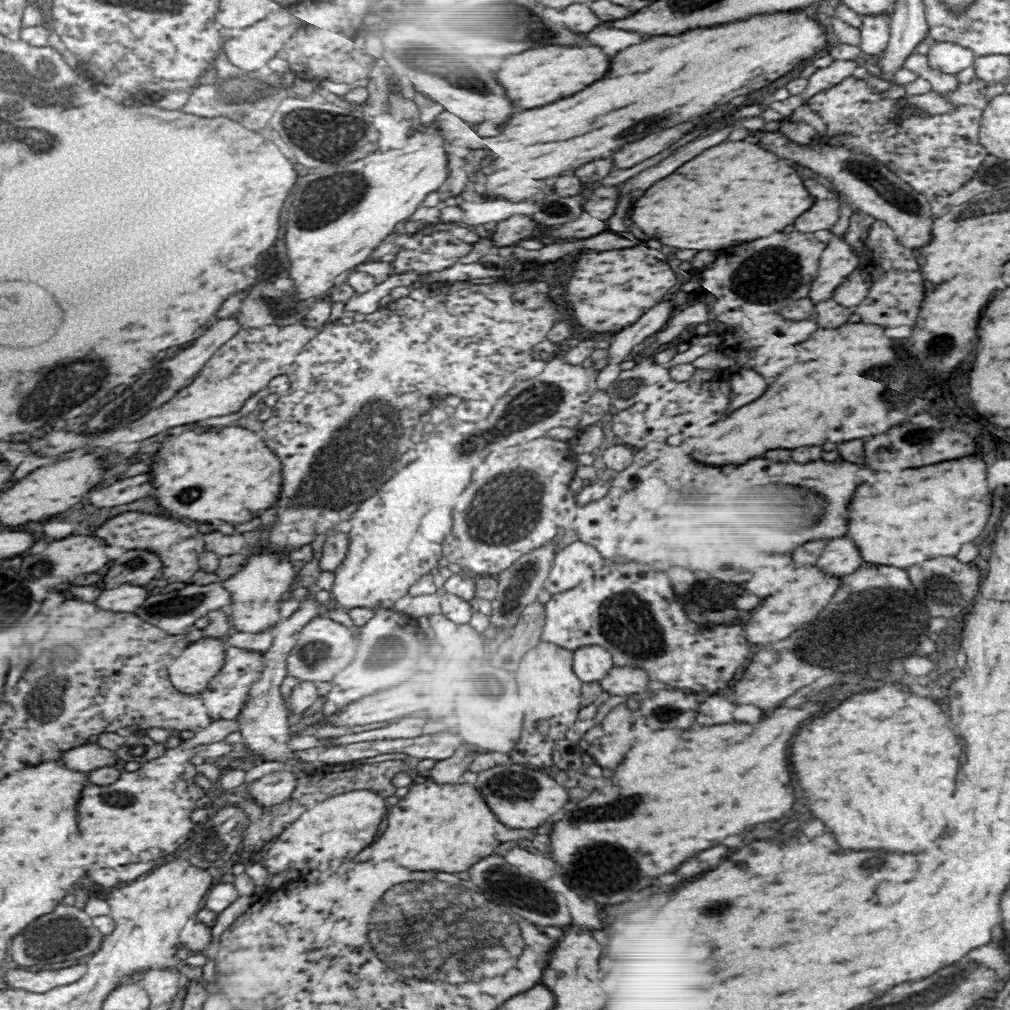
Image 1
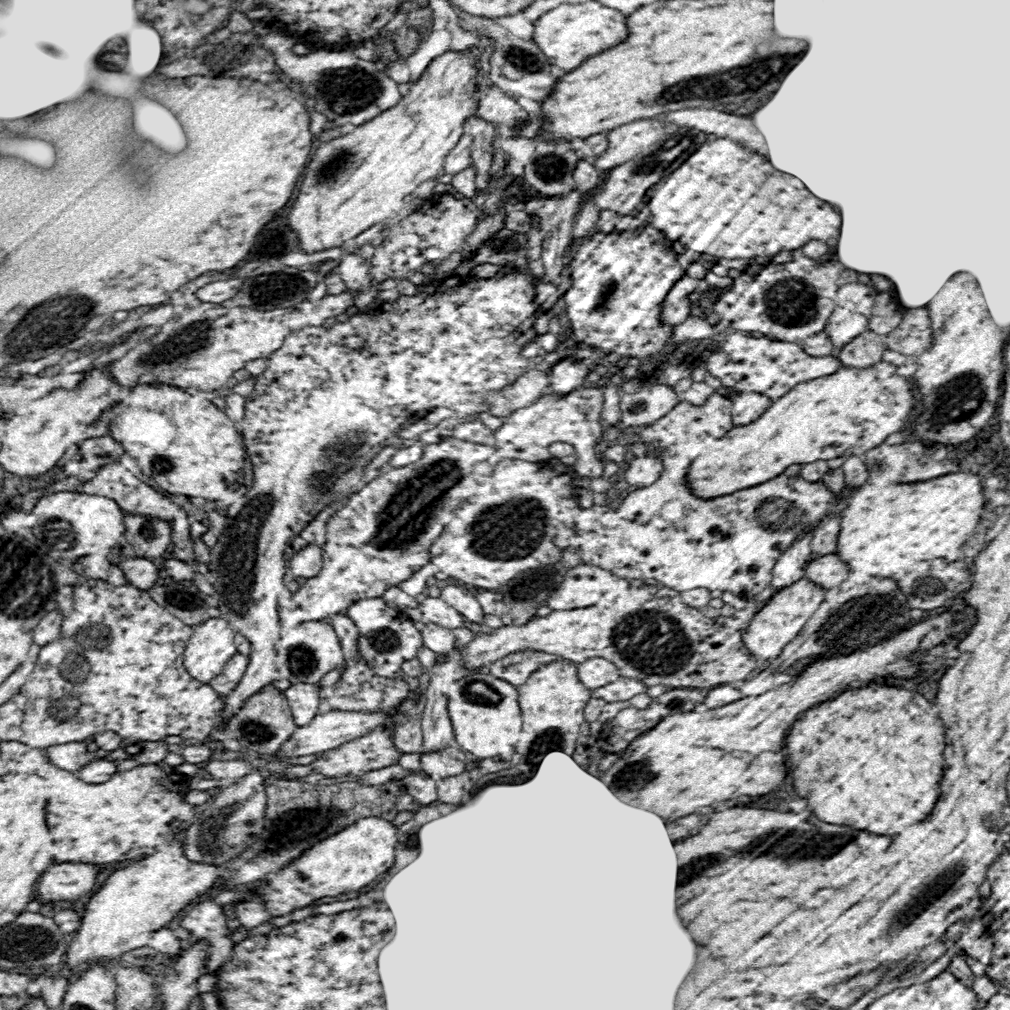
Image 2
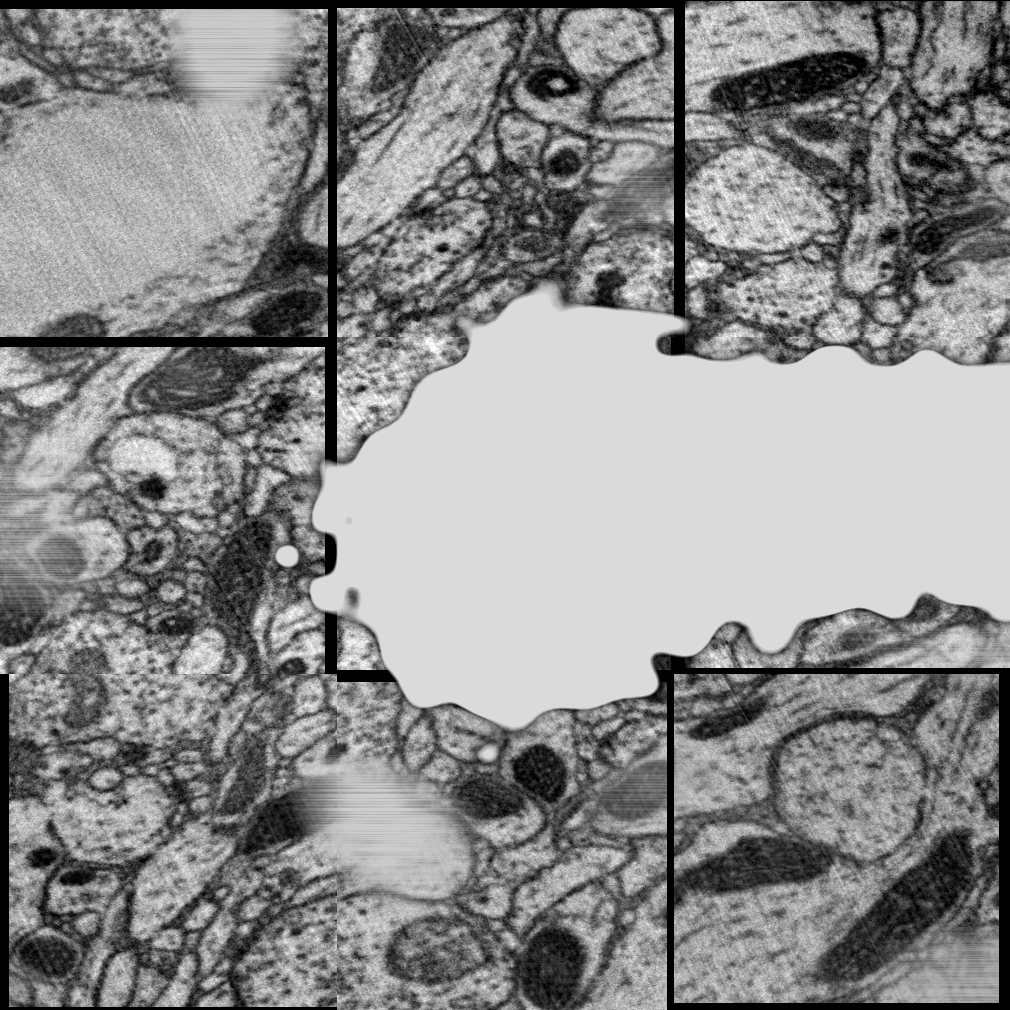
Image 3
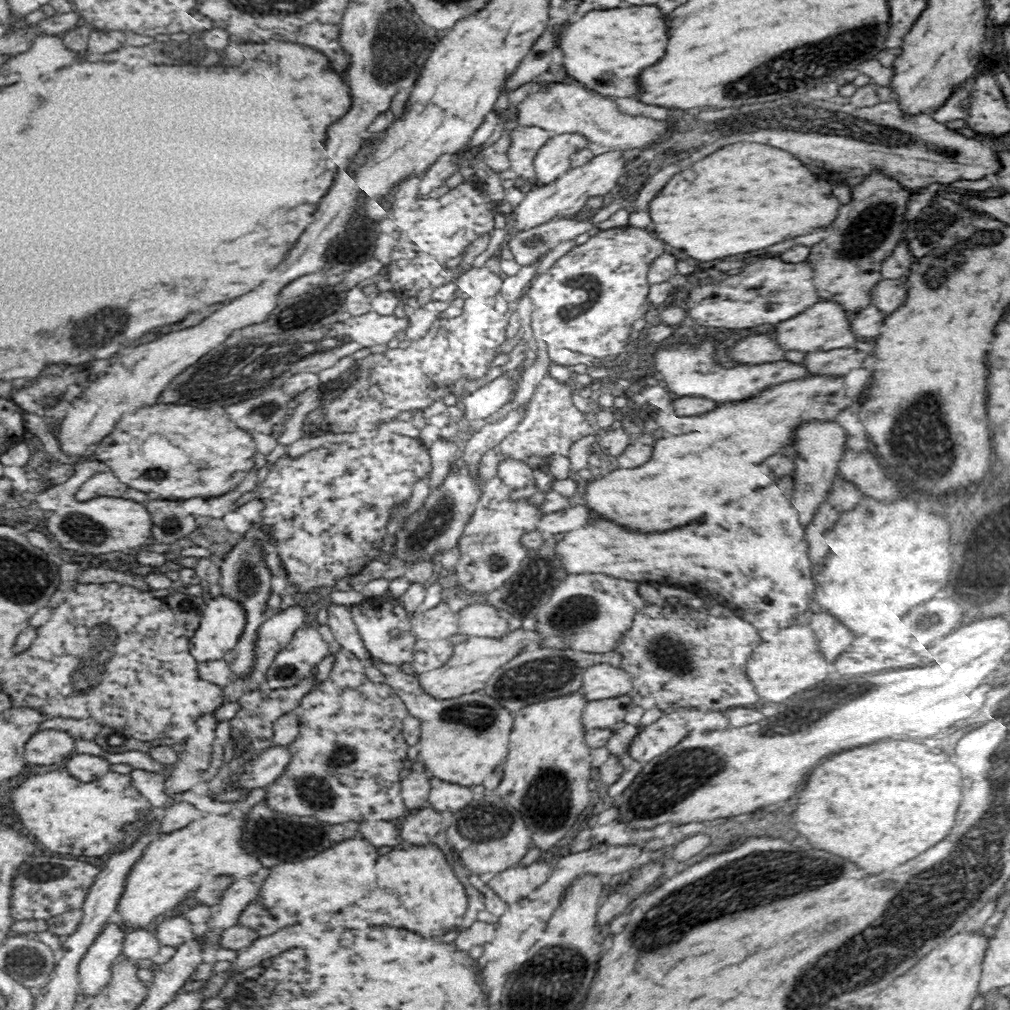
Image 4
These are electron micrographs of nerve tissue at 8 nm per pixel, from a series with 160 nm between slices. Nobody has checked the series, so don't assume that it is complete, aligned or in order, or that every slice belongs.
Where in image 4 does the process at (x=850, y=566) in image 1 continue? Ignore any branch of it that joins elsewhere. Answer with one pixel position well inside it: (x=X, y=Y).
(x=832, y=638)

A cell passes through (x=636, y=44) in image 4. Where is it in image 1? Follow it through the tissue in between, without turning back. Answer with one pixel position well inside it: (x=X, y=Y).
(x=539, y=77)

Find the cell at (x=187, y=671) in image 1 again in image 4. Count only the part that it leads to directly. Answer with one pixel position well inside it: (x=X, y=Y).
(x=222, y=622)

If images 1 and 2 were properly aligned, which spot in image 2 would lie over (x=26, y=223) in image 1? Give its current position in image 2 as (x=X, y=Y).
(x=10, y=184)

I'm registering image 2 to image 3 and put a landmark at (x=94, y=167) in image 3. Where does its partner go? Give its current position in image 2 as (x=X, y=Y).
(x=106, y=146)

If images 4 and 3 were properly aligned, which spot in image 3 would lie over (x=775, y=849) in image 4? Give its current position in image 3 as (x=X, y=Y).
(x=764, y=840)

